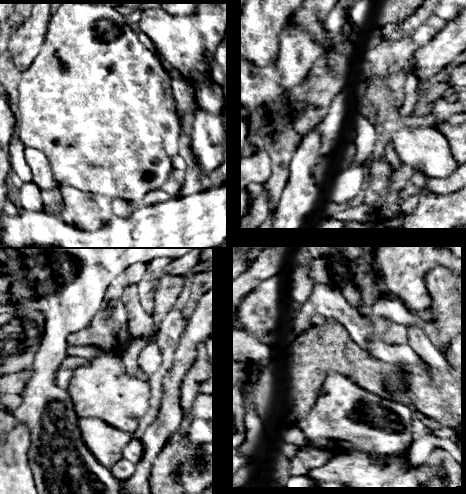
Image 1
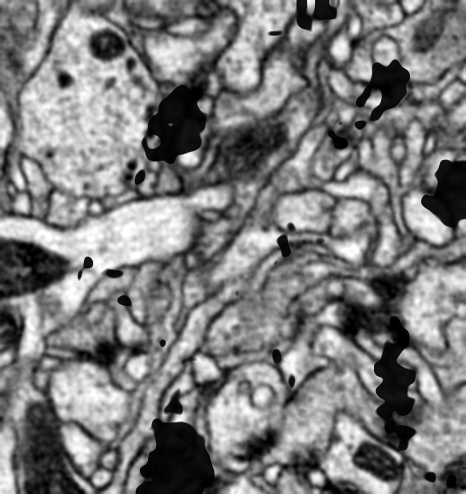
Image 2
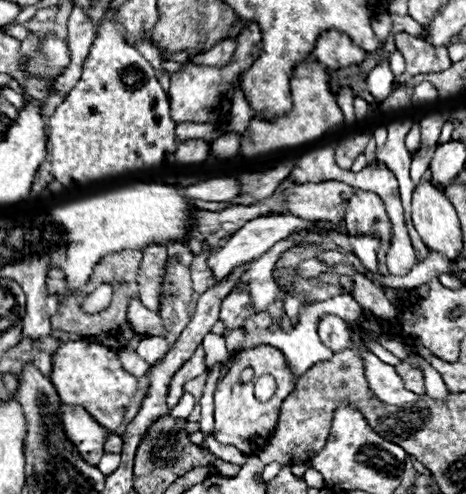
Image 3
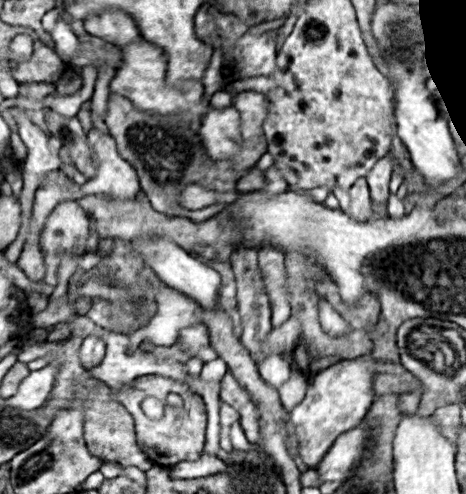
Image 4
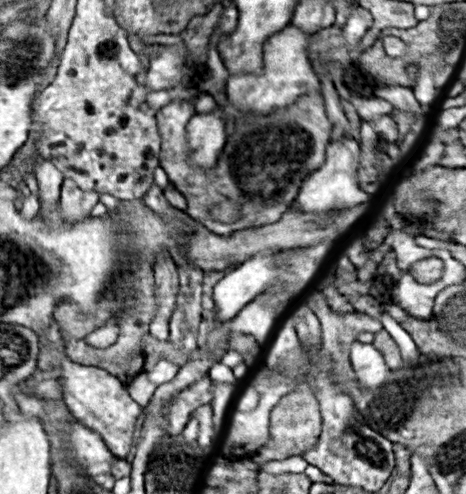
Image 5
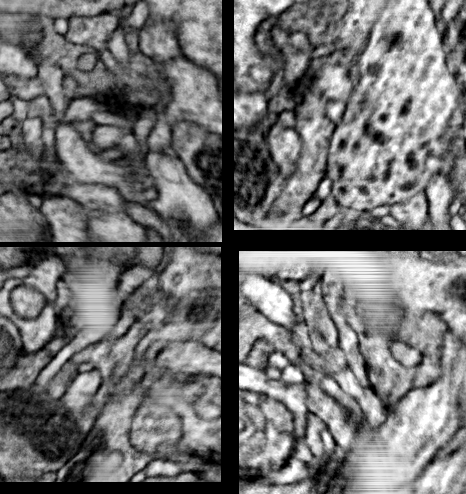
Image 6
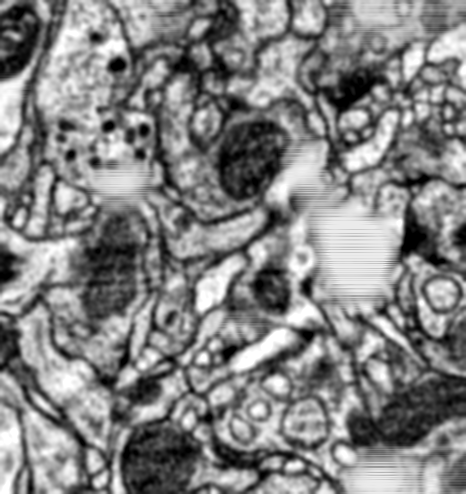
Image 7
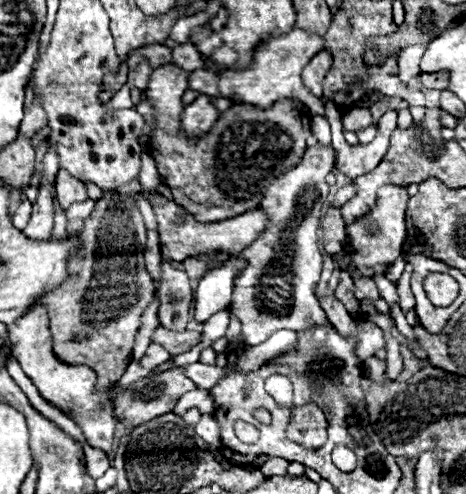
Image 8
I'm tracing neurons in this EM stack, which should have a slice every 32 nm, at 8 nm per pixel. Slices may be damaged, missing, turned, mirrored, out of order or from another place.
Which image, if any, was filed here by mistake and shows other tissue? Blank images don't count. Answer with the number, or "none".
none

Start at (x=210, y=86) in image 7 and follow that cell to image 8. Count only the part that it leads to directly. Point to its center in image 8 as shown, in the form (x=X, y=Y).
(x=204, y=82)

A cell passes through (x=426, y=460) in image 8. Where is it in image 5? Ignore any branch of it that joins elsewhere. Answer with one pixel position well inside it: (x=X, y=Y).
(x=421, y=493)

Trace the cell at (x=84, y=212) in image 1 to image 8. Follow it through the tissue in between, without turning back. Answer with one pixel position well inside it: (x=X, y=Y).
(x=68, y=188)

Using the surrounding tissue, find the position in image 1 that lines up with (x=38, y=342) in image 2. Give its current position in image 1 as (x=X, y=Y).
(x=60, y=344)

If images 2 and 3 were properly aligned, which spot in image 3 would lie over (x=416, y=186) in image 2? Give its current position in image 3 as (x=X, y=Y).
(x=425, y=179)

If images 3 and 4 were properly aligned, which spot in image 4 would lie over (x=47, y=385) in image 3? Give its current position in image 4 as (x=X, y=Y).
(x=373, y=407)

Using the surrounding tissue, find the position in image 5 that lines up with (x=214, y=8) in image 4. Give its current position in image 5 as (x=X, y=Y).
(x=214, y=6)

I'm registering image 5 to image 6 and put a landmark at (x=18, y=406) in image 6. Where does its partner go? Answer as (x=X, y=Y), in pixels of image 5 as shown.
(x=429, y=371)

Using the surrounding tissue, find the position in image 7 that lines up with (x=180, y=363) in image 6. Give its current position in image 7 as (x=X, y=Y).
(x=288, y=349)

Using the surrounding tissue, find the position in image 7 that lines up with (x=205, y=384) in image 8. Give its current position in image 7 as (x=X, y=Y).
(x=201, y=386)

